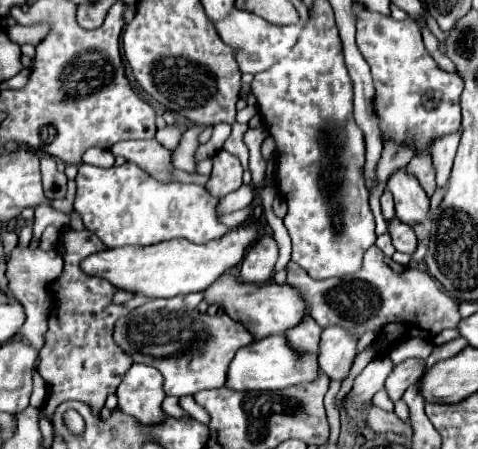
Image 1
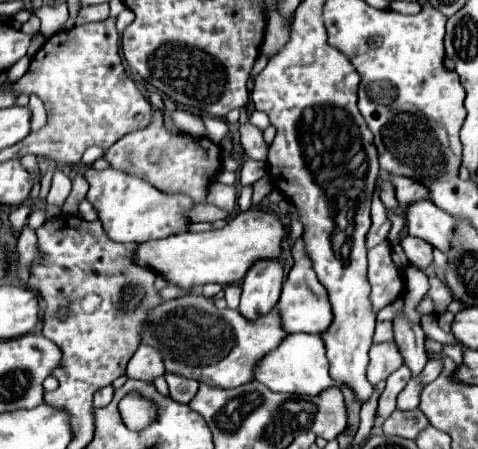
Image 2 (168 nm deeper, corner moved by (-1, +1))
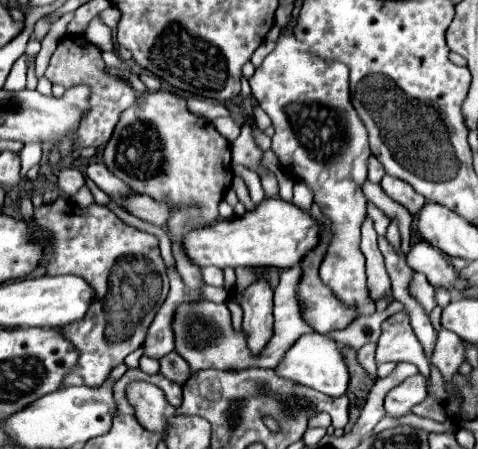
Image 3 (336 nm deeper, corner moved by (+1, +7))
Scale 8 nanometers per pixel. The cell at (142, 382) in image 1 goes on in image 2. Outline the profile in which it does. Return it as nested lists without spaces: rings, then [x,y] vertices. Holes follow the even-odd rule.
[[[140,344],[136,354],[132,356],[132,360],[128,362],[126,374],[128,378],[136,378],[136,380],[144,380],[144,382],[152,382],[156,376],[162,376],[166,370],[162,366],[162,352],[158,348]]]

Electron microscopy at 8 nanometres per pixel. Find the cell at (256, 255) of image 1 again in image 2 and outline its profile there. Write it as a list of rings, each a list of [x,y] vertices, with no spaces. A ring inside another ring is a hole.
[[[260,260],[256,262],[242,282],[242,298],[240,298],[240,314],[244,318],[258,320],[268,314],[280,298],[284,282],[284,272],[280,262],[276,260]]]

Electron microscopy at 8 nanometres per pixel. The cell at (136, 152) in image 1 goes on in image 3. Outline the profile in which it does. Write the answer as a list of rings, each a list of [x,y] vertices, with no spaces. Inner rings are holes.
[[[146,92],[138,98],[136,106],[128,108],[124,116],[120,118],[118,126],[114,128],[112,138],[108,140],[104,148],[104,164],[112,174],[116,174],[120,180],[130,184],[136,192],[148,194],[154,200],[172,200],[180,212],[172,214],[172,220],[168,220],[168,228],[174,236],[172,240],[172,252],[176,258],[176,270],[182,276],[184,284],[190,290],[190,298],[198,300],[202,298],[198,294],[198,288],[202,286],[202,274],[200,268],[196,268],[182,252],[180,248],[180,236],[184,234],[184,226],[190,224],[190,228],[212,224],[218,220],[218,202],[224,198],[226,190],[232,182],[232,170],[230,170],[230,142],[216,132],[216,128],[206,122],[200,116],[194,116],[186,108],[186,100],[182,96],[176,96],[172,92]]]

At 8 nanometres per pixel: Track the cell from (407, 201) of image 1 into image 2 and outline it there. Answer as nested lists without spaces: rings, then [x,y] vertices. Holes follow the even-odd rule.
[[[430,200],[414,202],[414,206],[404,212],[404,216],[408,222],[408,232],[412,236],[426,240],[442,252],[450,250],[456,218],[452,218],[444,210],[438,210],[438,206],[434,206]]]

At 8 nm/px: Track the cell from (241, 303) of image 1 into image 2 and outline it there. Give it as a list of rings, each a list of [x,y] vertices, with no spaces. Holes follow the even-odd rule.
[[[298,238],[292,246],[292,258],[294,258],[294,266],[288,274],[288,280],[282,286],[282,294],[280,294],[280,314],[282,314],[282,326],[284,330],[292,332],[306,332],[306,334],[324,334],[330,328],[332,322],[332,308],[328,302],[328,292],[326,288],[320,286],[312,262],[306,254],[304,248],[304,238]]]

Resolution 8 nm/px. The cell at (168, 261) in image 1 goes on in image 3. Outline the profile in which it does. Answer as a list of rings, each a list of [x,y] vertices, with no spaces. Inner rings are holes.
[[[266,198],[254,210],[230,220],[216,220],[212,226],[202,226],[186,232],[180,240],[184,254],[198,268],[290,268],[298,264],[306,252],[318,244],[318,222],[308,212],[302,212],[292,202]]]

